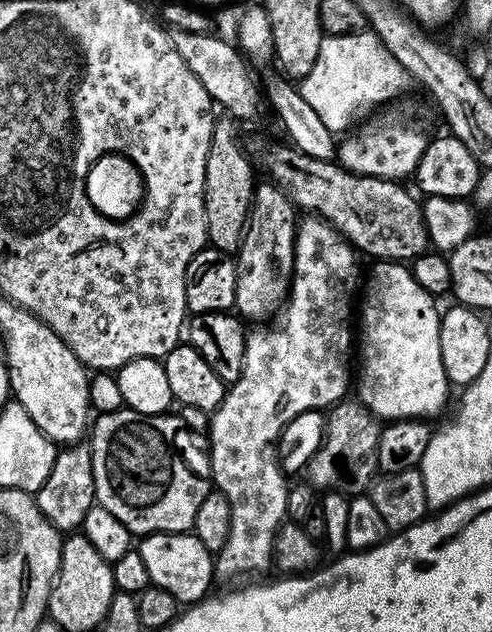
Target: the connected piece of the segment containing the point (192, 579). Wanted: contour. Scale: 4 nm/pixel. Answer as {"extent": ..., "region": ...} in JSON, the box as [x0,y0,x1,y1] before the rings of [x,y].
{"extent":[137,532,215,604],"region":[[[193,532],[145,534],[138,539],[137,549],[141,560],[145,560],[152,586],[165,588],[165,592],[169,592],[169,596],[176,598],[180,604],[194,604],[208,597],[215,578],[213,554],[205,548],[205,544],[201,544],[201,540],[197,540]]]}

